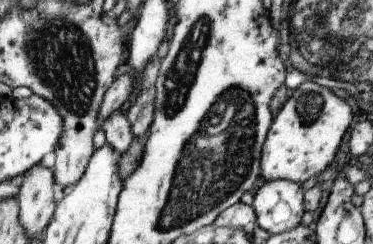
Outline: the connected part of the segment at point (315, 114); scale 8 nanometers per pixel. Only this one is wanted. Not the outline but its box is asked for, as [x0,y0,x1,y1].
[260,82,352,183]

